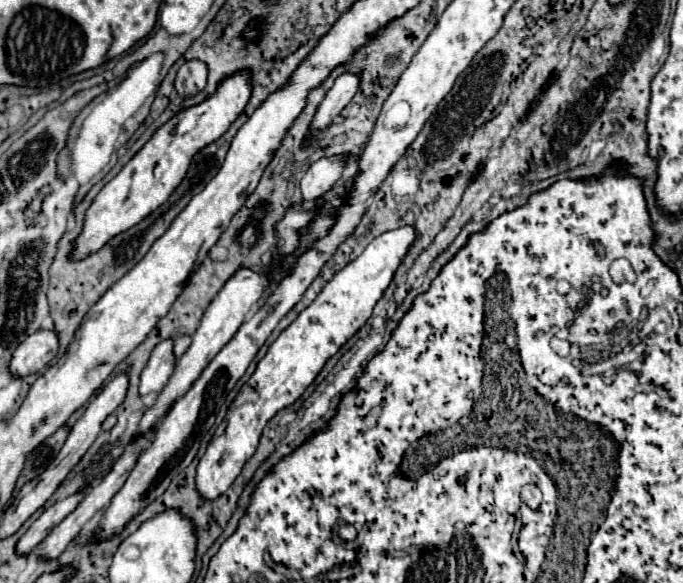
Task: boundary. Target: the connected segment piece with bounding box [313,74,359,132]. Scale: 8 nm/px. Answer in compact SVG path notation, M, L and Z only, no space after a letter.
M343 74L335 80L333 88L327 92L325 100L321 102L321 106L315 112L313 118L313 132L327 128L329 124L333 124L335 116L339 116L339 112L351 102L351 98L355 96L359 86L359 76L357 74Z

